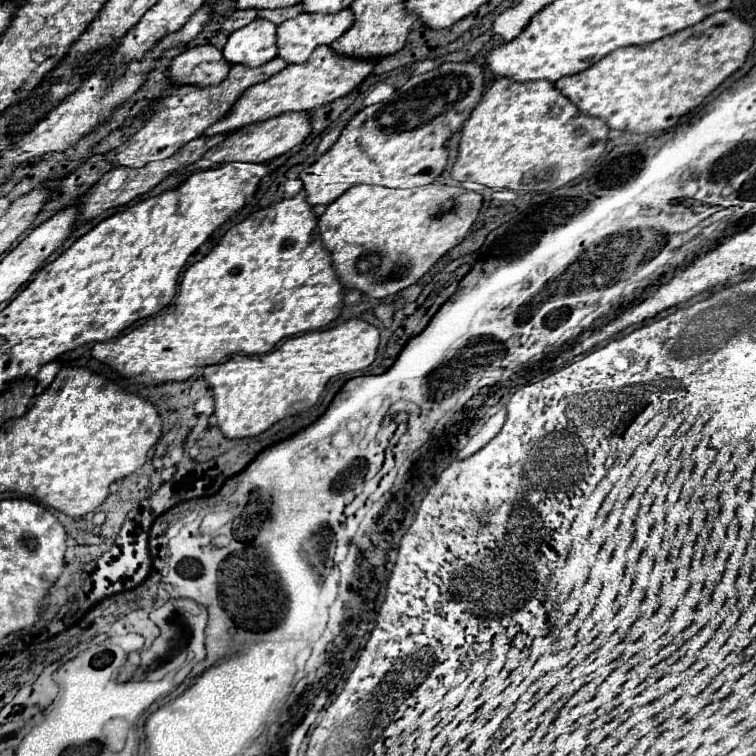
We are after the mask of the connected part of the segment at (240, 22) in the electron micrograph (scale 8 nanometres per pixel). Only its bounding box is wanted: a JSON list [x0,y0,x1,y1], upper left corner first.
[221,9,259,35]

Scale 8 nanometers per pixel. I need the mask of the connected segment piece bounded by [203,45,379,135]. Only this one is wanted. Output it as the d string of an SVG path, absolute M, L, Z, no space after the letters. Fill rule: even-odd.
M321 45L321 49L315 49L305 61L305 65L289 65L285 71L277 73L273 79L267 79L263 83L257 83L249 87L241 99L233 105L233 109L213 123L203 135L215 135L215 133L225 133L233 131L257 121L265 121L269 117L281 115L285 111L311 111L323 103L331 103L337 97L347 95L353 91L375 67L379 59L355 59L355 57L345 57L335 53L331 47Z

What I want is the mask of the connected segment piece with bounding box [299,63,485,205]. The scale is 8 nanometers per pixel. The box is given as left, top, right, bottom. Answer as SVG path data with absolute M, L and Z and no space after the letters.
M443 63L441 67L425 75L413 75L405 81L403 87L395 91L395 95L391 97L393 101L369 105L361 109L351 121L347 121L337 143L299 175L299 179L303 181L303 191L307 193L307 203L329 205L355 185L381 185L389 189L411 189L429 185L435 177L441 175L447 163L447 139L467 121L483 91L483 69L475 63Z

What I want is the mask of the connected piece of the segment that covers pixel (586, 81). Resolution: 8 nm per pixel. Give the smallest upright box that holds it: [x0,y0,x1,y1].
[555,11,753,133]

